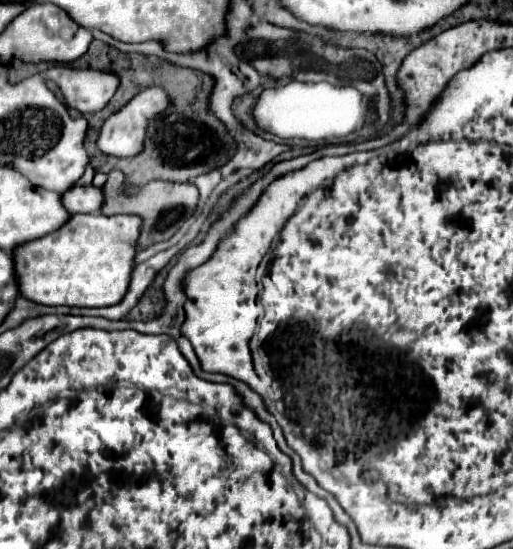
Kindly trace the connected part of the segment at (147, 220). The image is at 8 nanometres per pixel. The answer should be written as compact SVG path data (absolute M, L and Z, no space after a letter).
M119 169L109 171L107 183L101 187L105 203L101 205L99 213L105 215L139 215L141 217L141 237L139 237L139 247L149 247L159 241L167 241L179 231L179 227L189 219L189 215L197 207L197 187L193 183L169 183L169 181L151 181L147 183L137 195L125 195L121 193L125 183L125 175Z

